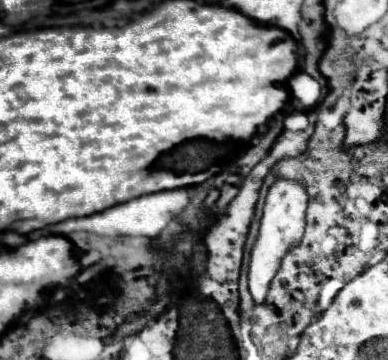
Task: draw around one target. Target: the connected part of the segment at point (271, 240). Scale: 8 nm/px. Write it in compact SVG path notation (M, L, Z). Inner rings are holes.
M279 179L271 185L267 201L265 201L265 213L261 219L259 237L255 241L255 247L251 251L251 265L249 265L249 289L255 299L255 303L263 303L267 295L267 287L275 273L279 271L281 257L301 241L305 231L305 209L307 209L307 193L301 183Z

